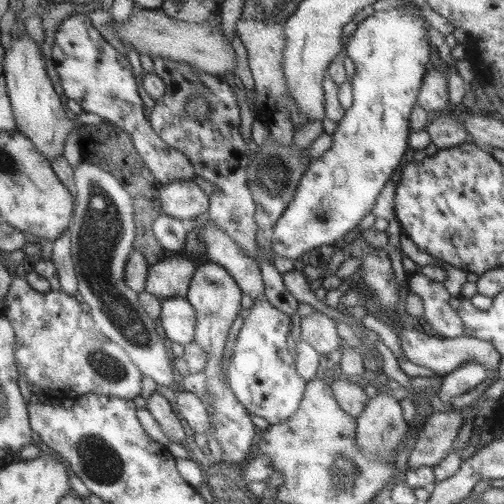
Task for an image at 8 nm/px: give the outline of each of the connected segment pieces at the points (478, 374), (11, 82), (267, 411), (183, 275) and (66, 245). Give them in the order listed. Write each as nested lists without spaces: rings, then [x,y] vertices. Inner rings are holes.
[[[475,360],[460,363],[452,372],[443,375],[439,397],[451,404],[453,397],[476,388],[488,378],[488,368]]]
[[[22,36],[13,39],[10,49],[3,59],[3,75],[7,82],[8,97],[12,105],[12,114],[17,131],[32,141],[32,144],[51,161],[64,152],[68,134],[74,131],[77,123],[68,118],[60,96],[56,94],[52,81],[46,73],[40,46],[33,39]]]
[[[265,296],[260,300],[254,300],[254,305],[245,315],[244,323],[235,340],[234,352],[232,352],[230,357],[227,381],[232,392],[236,395],[237,401],[245,406],[247,412],[252,412],[256,416],[262,416],[271,425],[282,423],[296,412],[308,382],[308,380],[304,380],[296,373],[295,357],[289,353],[290,348],[286,345],[288,330],[292,331],[293,326],[290,319],[291,315],[272,306]]]
[[[169,257],[151,264],[146,273],[145,291],[157,295],[160,302],[175,296],[184,298],[195,268],[202,261],[204,259]]]
[[[66,228],[53,242],[51,261],[55,264],[60,280],[60,291],[75,295],[78,290],[76,271],[71,255],[70,229]]]

